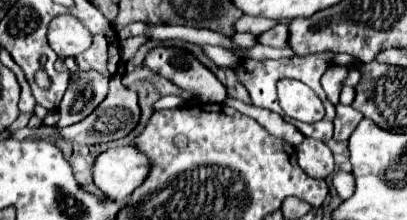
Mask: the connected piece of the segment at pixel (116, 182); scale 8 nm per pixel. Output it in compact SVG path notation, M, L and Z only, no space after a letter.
M134 146L108 148L94 158L92 180L106 198L114 198L114 202L126 202L132 190L144 182L148 170L148 158L134 150Z

